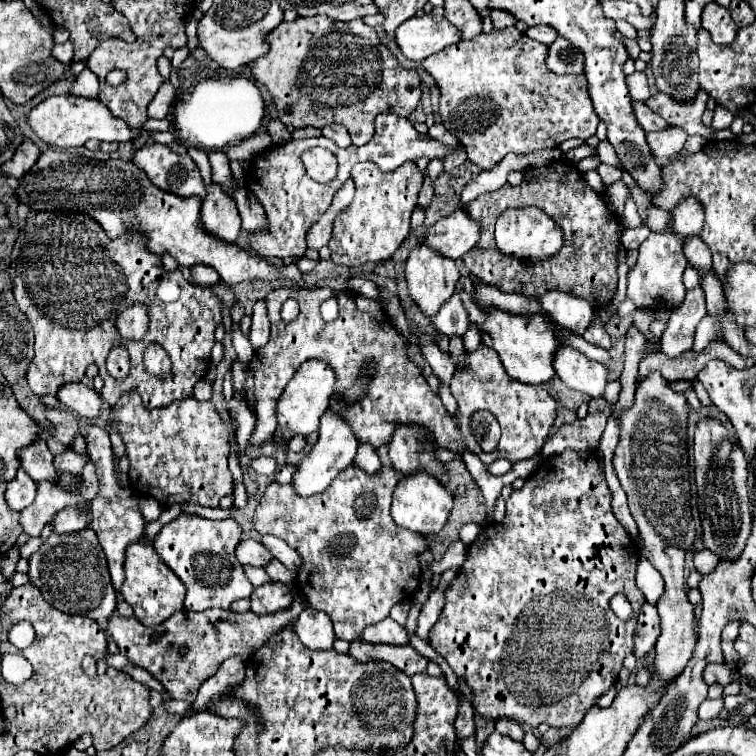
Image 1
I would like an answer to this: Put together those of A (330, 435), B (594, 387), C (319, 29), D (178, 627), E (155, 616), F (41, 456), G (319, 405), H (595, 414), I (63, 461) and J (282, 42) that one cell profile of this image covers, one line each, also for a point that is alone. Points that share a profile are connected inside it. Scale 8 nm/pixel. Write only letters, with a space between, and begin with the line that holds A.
A
B
C J
D
E
F
G
H
I

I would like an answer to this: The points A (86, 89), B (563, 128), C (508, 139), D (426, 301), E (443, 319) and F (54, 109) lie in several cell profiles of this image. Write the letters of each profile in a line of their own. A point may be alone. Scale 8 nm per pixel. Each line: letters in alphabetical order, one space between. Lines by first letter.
A
B C
D
E
F

